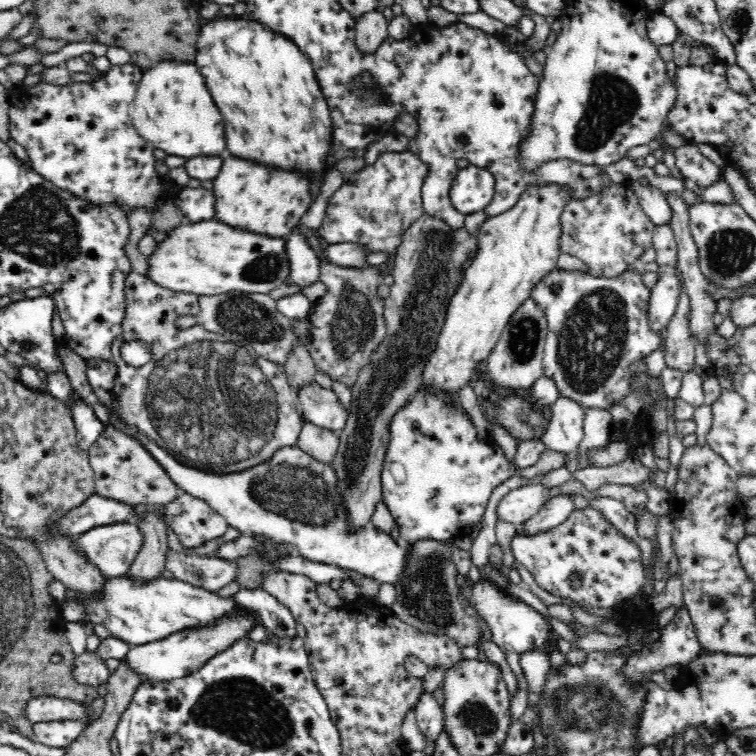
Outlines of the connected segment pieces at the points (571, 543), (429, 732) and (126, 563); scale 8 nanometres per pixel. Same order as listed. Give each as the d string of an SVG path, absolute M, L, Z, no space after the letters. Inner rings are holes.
M592 507L582 510L574 509L562 524L539 535L516 534L510 542L510 547L514 562L525 566L526 570L531 572L540 588L554 596L570 598L573 602L584 607L612 607L618 602L638 594L642 584L644 584L644 570L640 563L638 546L620 530L616 529L616 526L612 525L598 510ZM572 572L580 572L582 577L578 588L572 588L568 581L568 576Z
M424 694L420 697L415 711L417 726L426 739L426 746L435 743L445 726L443 708L439 706L437 698L433 694Z
M112 522L104 526L94 526L76 537L72 537L72 543L82 557L94 565L100 574L106 579L126 576L131 564L134 562L138 551L143 545L143 534L137 523Z

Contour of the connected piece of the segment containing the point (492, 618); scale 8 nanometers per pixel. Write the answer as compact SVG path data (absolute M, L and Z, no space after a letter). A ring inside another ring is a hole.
M480 579L477 584L469 582L466 594L472 606L476 607L478 614L486 620L491 632L491 640L502 650L506 661L508 661L508 666L516 676L518 690L514 695L511 694L509 714L511 723L521 720L529 708L529 704L527 704L529 702L528 694L531 691L529 690L526 678L523 676L518 654L526 652L526 650L534 650L535 647L542 652L546 652L544 644L546 644L546 640L548 640L548 634L550 634L548 630L550 630L551 627L541 613L529 605L526 605L519 598L512 599L510 595L507 595L507 593L500 590L500 588L496 588L490 581Z

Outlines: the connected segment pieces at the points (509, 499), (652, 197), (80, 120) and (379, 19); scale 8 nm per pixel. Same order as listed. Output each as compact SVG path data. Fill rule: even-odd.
M542 480L521 484L500 500L497 516L515 526L529 521L552 498L550 489Z
M640 181L628 182L631 187L629 190L634 192L644 213L654 222L654 225L669 225L672 221L672 210L666 202L665 194L650 184L644 186Z
M131 61L111 65L109 73L91 82L70 83L64 86L39 82L32 87L21 86L8 92L10 136L28 153L30 167L57 188L82 197L94 204L132 206L133 208L158 209L164 202L178 206L187 222L196 223L216 219L216 195L214 190L204 188L177 188L166 178L158 176L155 166L154 145L144 140L134 128L130 118L131 102L134 100L142 68Z
M368 11L355 20L356 49L360 54L374 54L388 37L387 23L382 12Z

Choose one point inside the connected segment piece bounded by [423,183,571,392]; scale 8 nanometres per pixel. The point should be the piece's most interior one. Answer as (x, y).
(515, 250)

